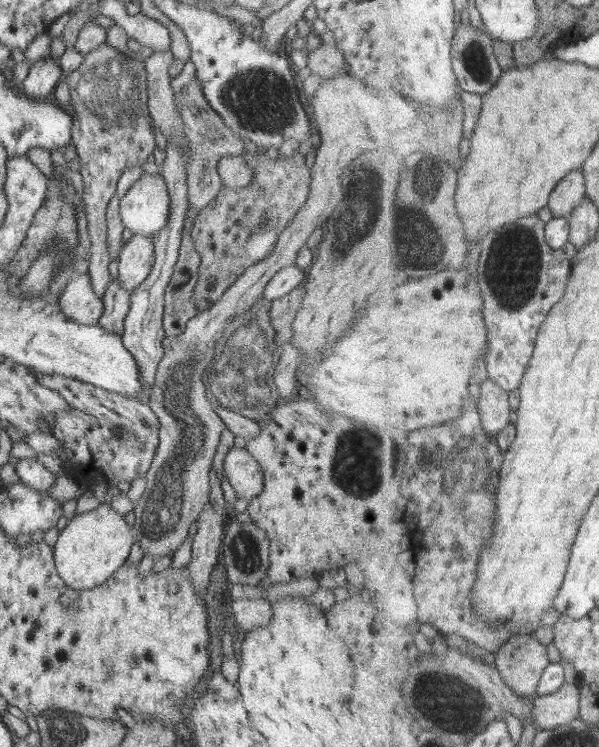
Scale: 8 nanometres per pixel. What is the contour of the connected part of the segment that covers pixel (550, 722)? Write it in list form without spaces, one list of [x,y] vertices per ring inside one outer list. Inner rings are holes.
[[[566,683],[558,692],[537,695],[535,715],[542,729],[552,730],[583,717],[583,690],[580,683]]]

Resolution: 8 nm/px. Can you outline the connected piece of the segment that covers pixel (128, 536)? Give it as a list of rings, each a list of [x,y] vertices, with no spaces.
[[[98,504],[95,509],[72,517],[60,531],[53,547],[58,576],[75,590],[100,586],[126,562],[134,542],[133,529],[126,523],[124,516],[109,505]]]

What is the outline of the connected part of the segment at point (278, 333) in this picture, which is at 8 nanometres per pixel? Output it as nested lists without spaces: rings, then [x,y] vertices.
[[[303,281],[288,295],[271,301],[270,323],[274,327],[274,344],[280,347],[292,337],[292,324],[303,306],[305,284]]]

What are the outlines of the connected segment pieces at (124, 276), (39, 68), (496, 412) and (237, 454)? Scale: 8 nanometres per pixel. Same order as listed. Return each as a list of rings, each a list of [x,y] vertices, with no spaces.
[[[133,234],[132,238],[123,244],[118,259],[118,280],[125,290],[133,292],[148,277],[155,264],[153,240],[142,234]]]
[[[53,58],[39,59],[29,68],[21,90],[32,99],[52,97],[56,86],[64,79],[65,74]]]
[[[491,377],[481,386],[479,409],[482,420],[492,436],[496,437],[501,430],[517,422],[518,413],[514,412],[510,391]]]
[[[232,447],[226,454],[223,468],[225,478],[239,499],[249,502],[262,492],[264,471],[248,449]]]

